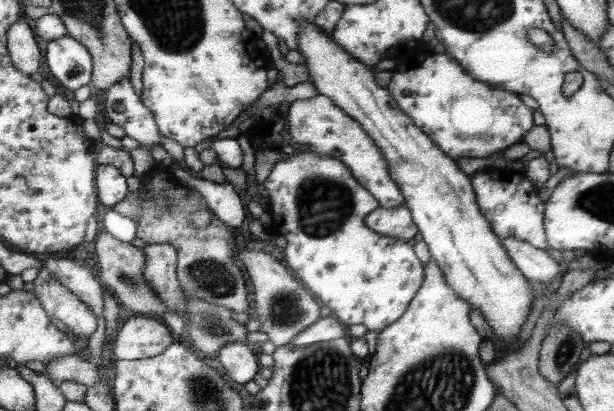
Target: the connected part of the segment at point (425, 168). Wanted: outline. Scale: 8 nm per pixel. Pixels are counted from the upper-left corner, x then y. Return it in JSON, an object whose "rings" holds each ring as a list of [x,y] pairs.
{"rings":[[[302,24],[296,42],[296,52],[308,68],[308,82],[314,86],[316,94],[328,96],[332,104],[356,120],[364,134],[368,134],[384,154],[390,178],[400,188],[416,228],[420,228],[422,242],[438,262],[446,282],[462,300],[470,302],[486,316],[492,334],[504,342],[514,342],[534,302],[532,290],[524,274],[516,270],[516,264],[500,244],[490,222],[480,212],[472,176],[464,174],[444,150],[436,148],[436,142],[400,110],[392,92],[376,82],[376,72],[352,58],[332,34],[324,34],[324,30],[318,30],[314,24]]]}

